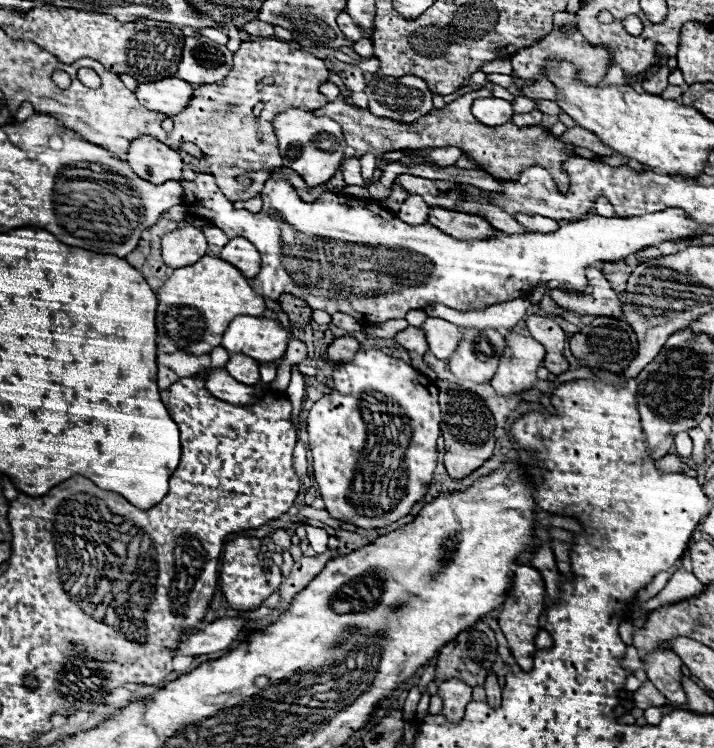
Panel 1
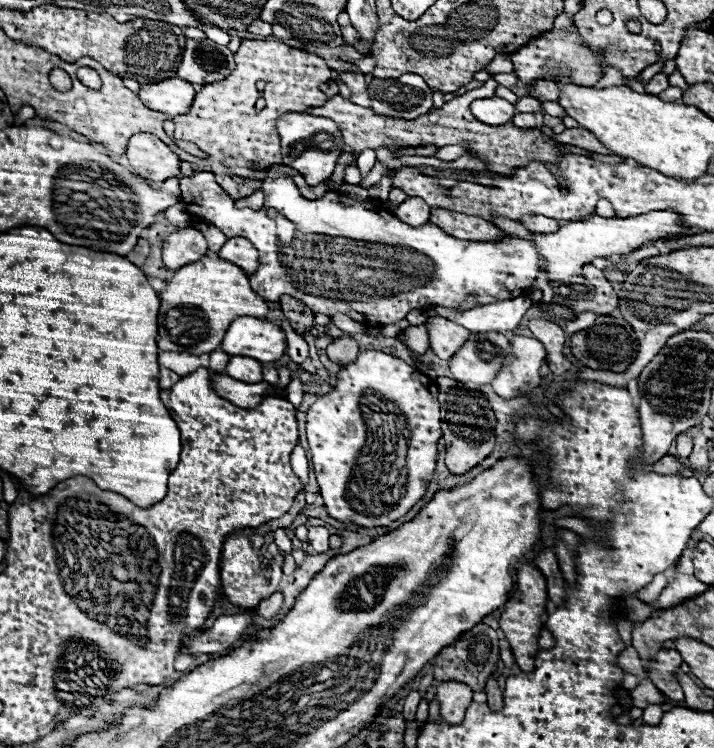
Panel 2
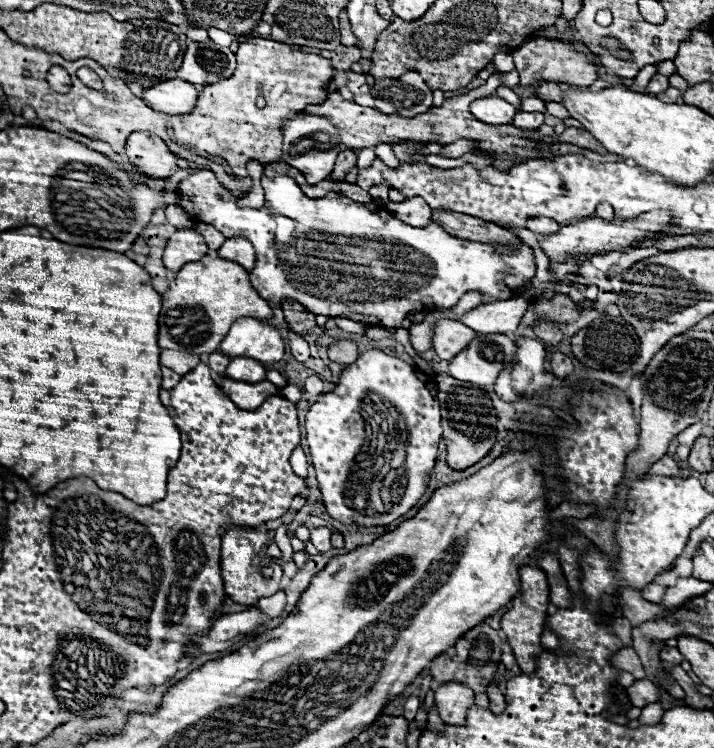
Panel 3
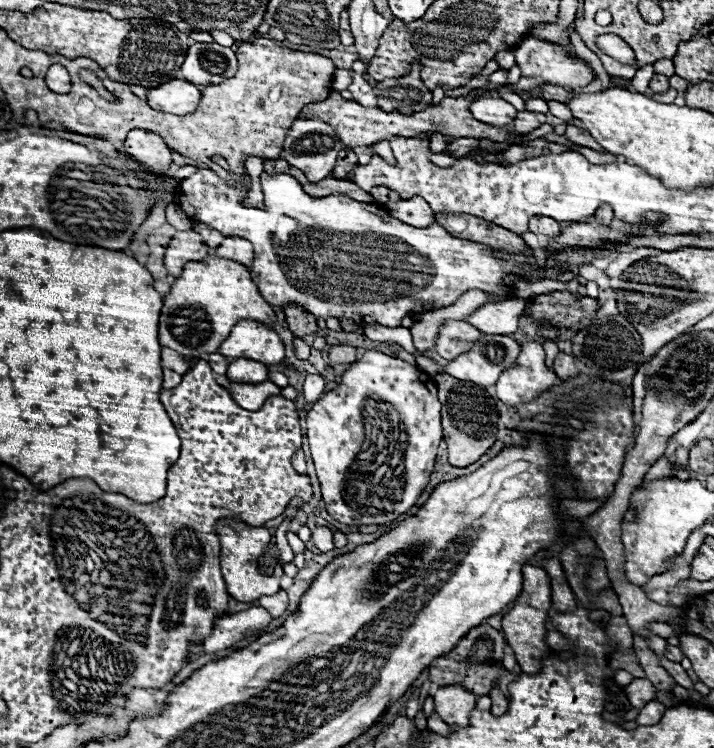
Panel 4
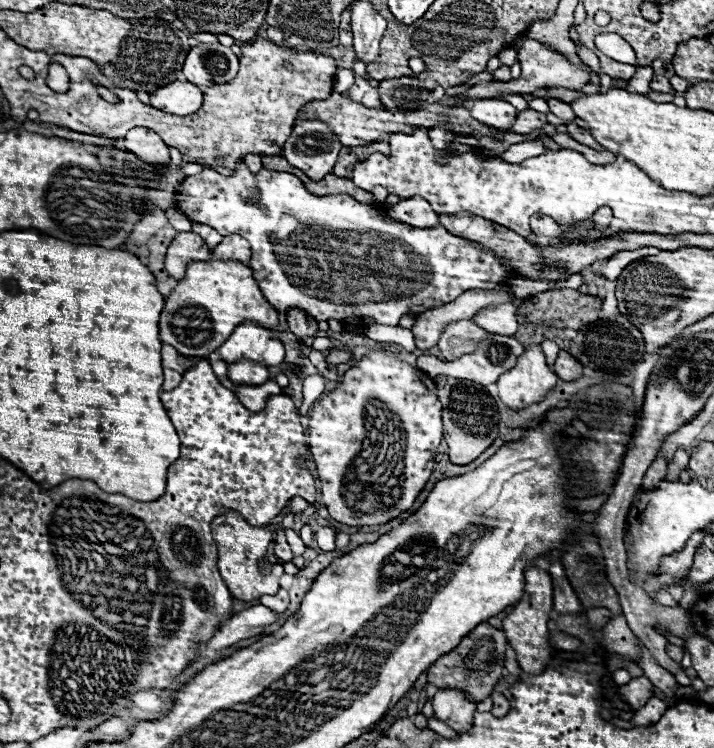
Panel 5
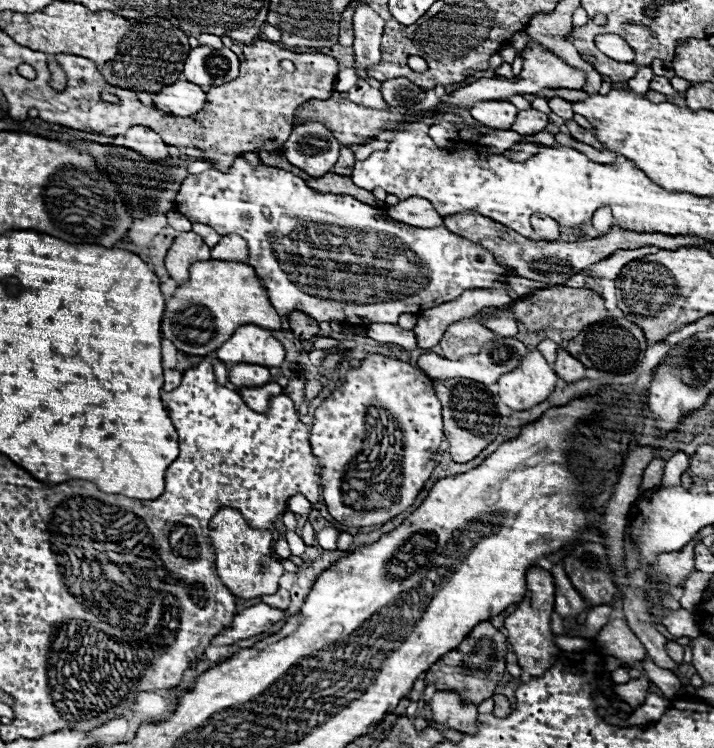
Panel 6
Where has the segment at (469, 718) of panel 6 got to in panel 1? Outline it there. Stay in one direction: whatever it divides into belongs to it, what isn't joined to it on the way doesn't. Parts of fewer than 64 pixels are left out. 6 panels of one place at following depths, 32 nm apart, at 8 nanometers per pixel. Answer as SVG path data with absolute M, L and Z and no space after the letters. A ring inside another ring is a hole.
M446 680L440 684L438 694L444 700L442 714L450 722L460 722L466 710L466 704L472 700L472 686L464 684L462 680Z

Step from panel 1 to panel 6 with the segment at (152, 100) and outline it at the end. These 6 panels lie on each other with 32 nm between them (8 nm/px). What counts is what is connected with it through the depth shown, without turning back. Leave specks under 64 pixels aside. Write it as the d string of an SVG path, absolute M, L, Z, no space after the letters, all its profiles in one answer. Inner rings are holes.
M174 82L172 86L162 88L152 96L152 102L158 110L174 116L192 116L200 112L206 102L206 94L200 86L192 82Z

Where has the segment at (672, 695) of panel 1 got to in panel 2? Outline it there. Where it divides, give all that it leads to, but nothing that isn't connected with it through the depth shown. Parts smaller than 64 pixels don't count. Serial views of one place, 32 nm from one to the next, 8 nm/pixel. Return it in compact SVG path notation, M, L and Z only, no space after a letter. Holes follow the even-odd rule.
M660 650L656 652L656 664L648 664L648 678L672 702L684 702L684 692L676 680L680 664L682 658L676 650Z

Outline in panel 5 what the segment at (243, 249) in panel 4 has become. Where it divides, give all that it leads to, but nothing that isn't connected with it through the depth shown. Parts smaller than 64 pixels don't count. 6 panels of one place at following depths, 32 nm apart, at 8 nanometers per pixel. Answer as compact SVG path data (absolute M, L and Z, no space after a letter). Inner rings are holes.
M230 234L230 236L224 236L224 240L214 248L212 256L220 260L236 260L242 264L250 264L252 250L250 250L248 240L244 240L242 236Z

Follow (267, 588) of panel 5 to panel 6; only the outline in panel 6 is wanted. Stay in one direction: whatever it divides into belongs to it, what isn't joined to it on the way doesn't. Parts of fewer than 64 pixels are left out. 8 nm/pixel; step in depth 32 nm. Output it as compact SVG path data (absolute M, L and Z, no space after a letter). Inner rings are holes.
M222 508L210 522L210 538L216 548L218 574L234 596L252 600L264 594L276 594L278 578L284 574L284 568L270 556L272 534L268 530L256 530L246 524L238 510Z

